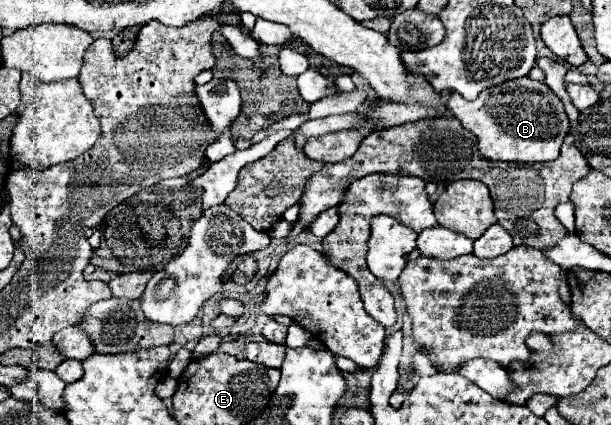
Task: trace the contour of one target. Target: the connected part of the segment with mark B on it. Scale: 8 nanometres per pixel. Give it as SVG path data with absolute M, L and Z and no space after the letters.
M528 76L486 88L472 102L458 96L458 92L452 92L446 106L462 126L478 138L478 150L488 160L522 164L554 160L560 154L560 146L570 128L558 96L554 96L544 82L530 80Z

